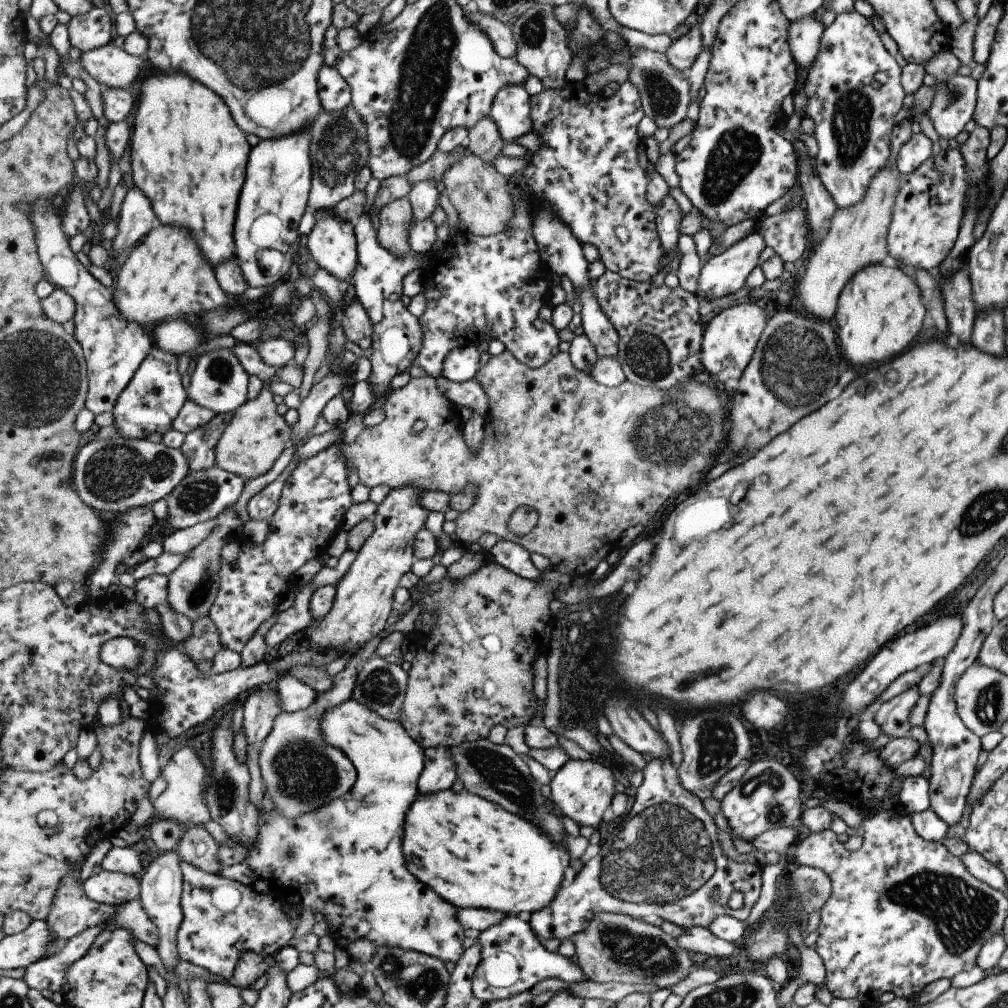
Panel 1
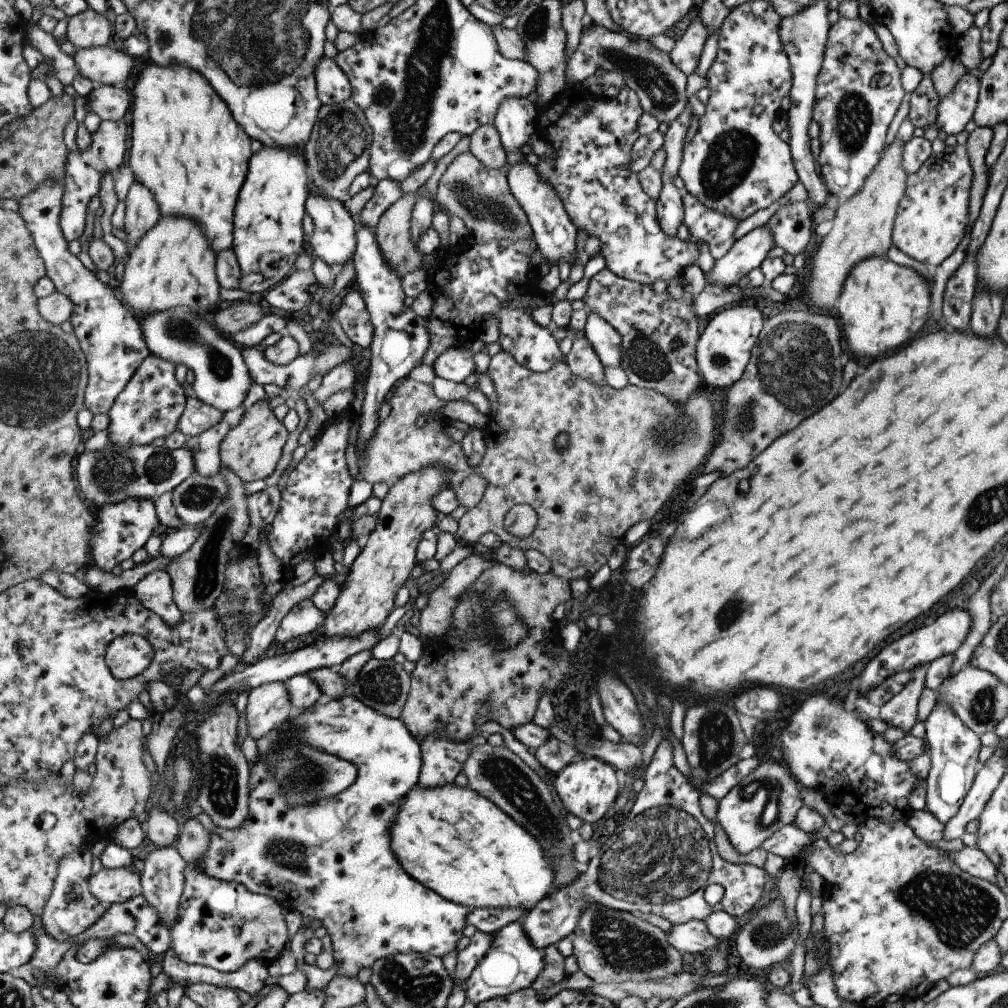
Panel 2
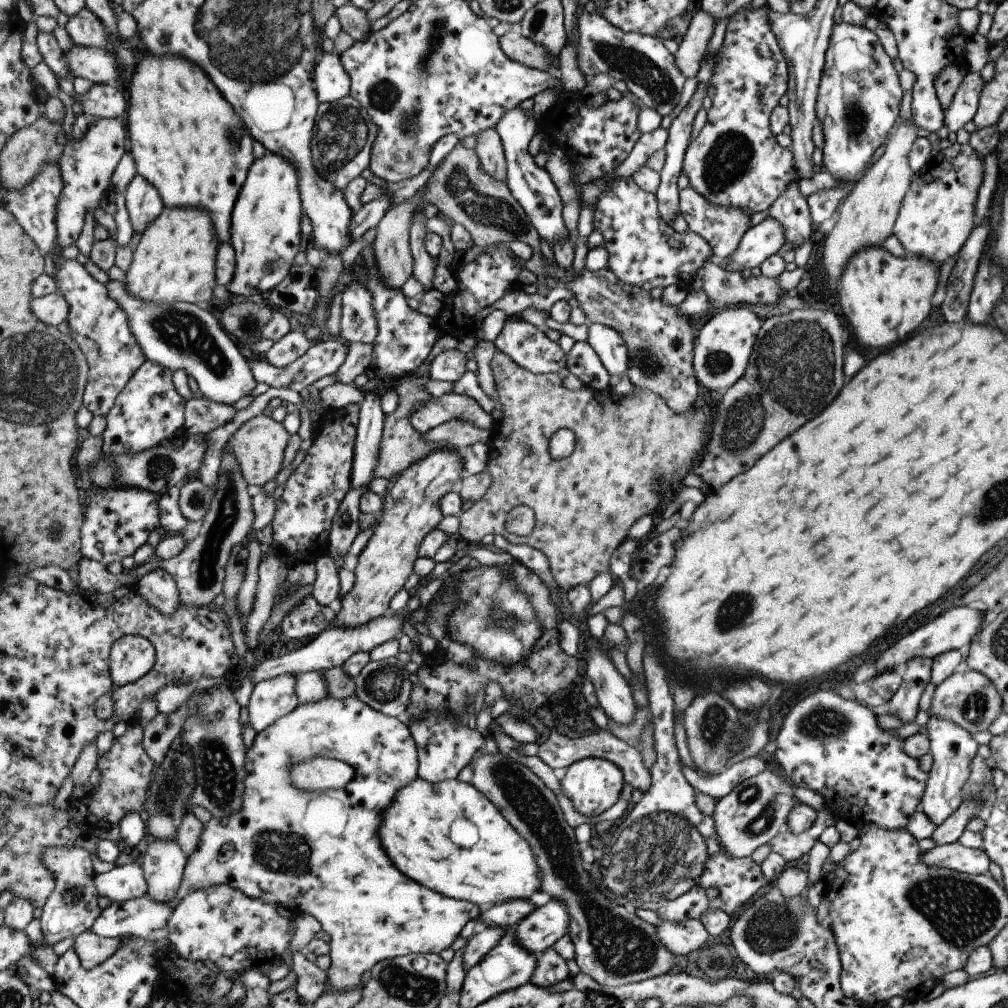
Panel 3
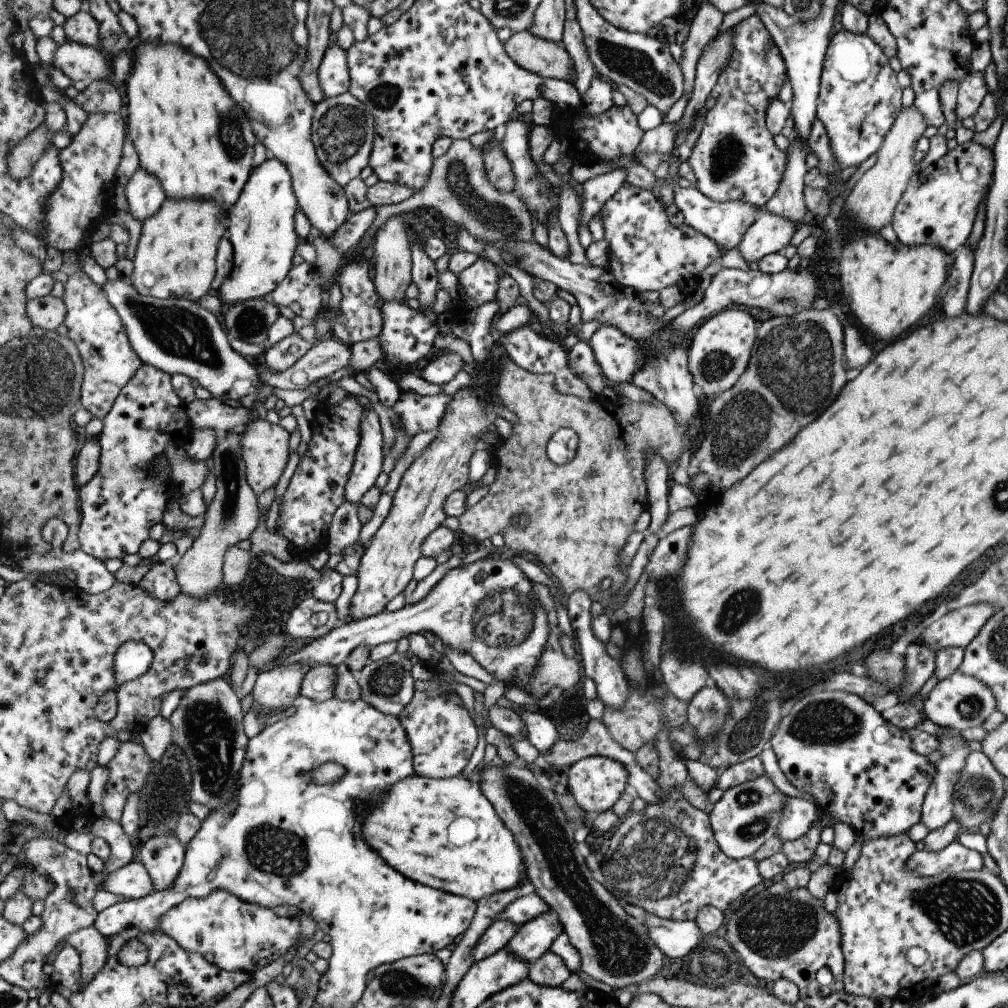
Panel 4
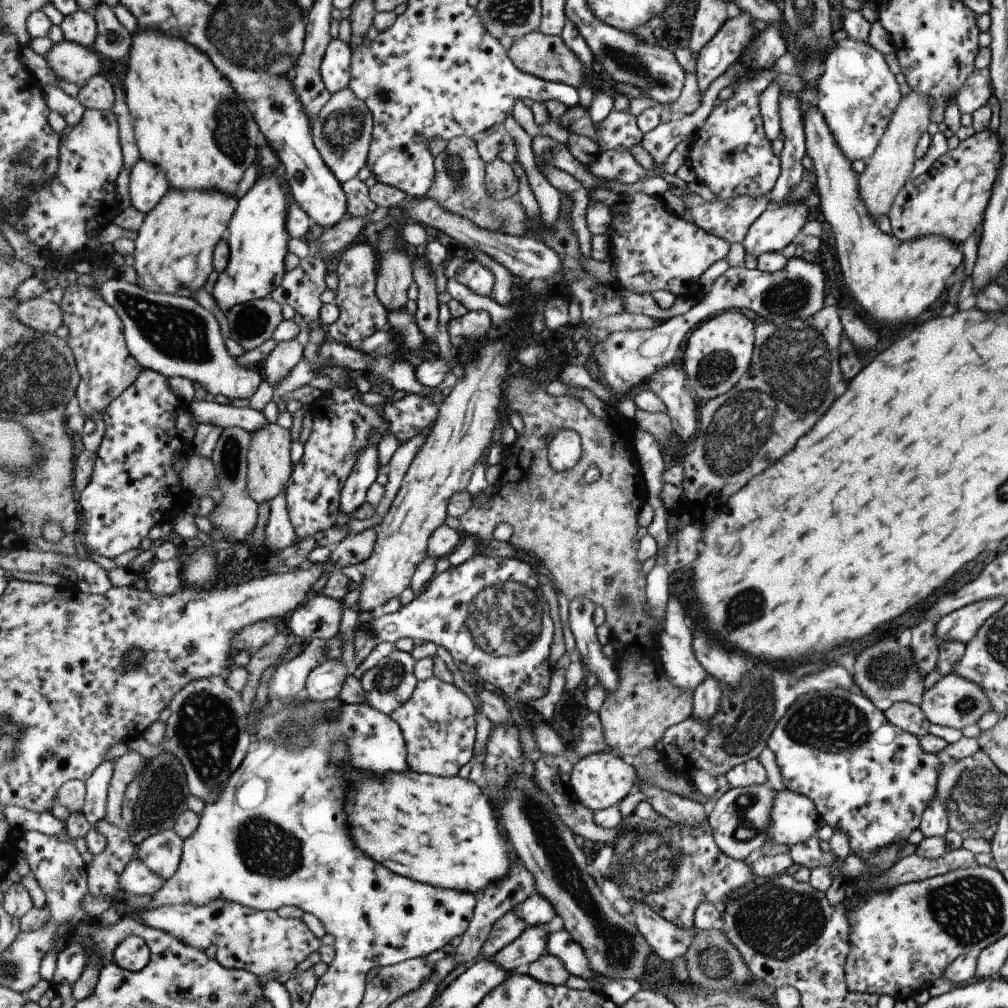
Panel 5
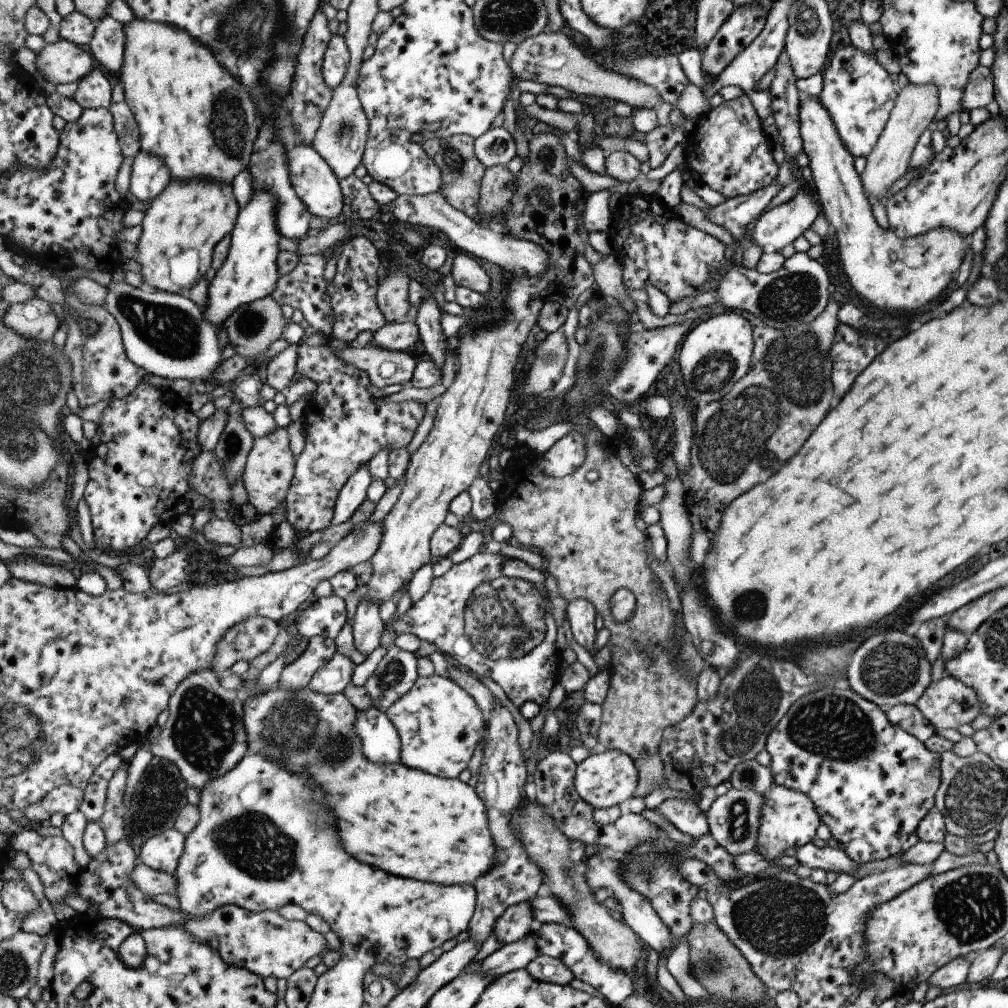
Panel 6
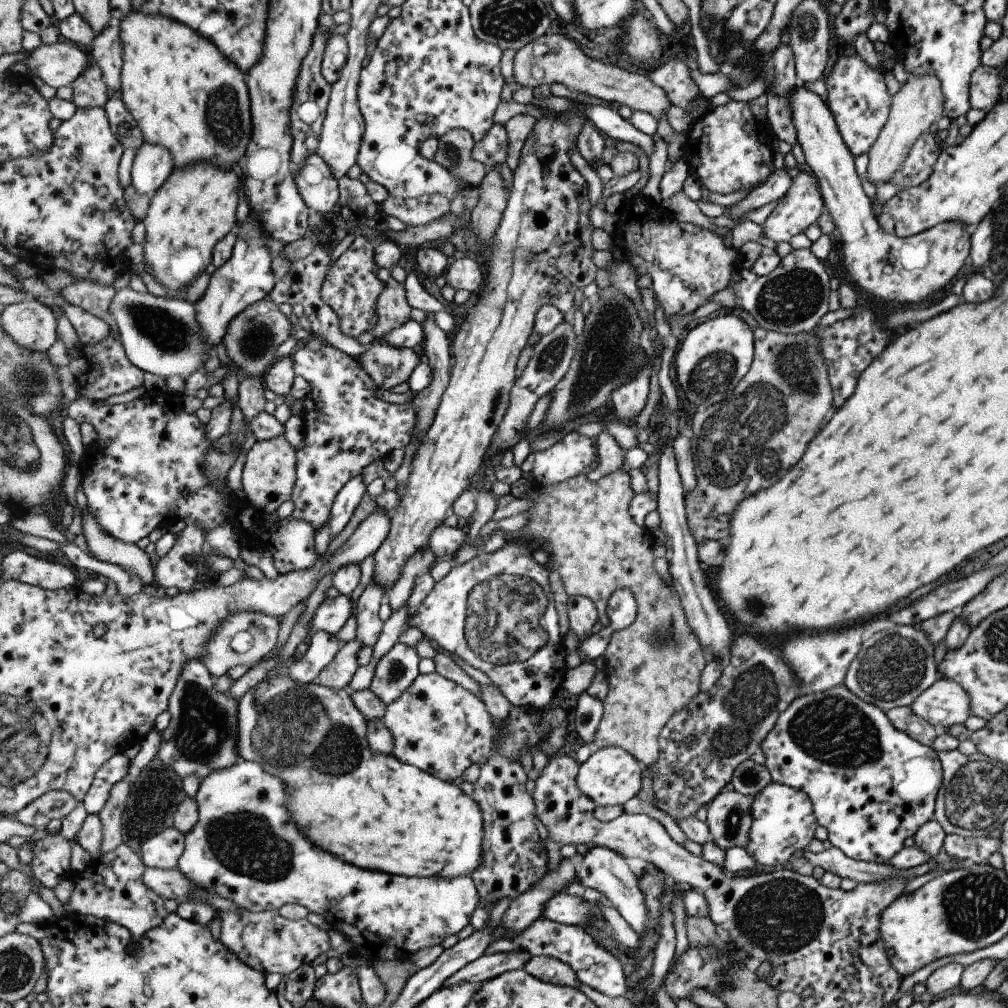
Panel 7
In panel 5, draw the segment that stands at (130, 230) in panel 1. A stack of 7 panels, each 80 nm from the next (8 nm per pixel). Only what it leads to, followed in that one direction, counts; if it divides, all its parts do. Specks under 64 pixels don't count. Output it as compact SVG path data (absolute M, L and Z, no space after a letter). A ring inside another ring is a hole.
M143 158L139 159L131 170L129 194L131 204L147 214L160 203L169 192L170 180L159 165Z

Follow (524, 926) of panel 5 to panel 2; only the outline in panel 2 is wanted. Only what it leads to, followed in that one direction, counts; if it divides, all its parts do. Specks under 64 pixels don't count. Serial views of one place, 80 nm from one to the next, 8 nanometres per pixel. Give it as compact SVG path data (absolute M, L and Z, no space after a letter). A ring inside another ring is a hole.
M476 931L472 936L469 945L458 953L458 964L454 973L454 984L459 986L466 986L467 980L469 980L478 968L478 965L482 963L483 958L487 955L489 948L491 948L491 934L485 934L485 932Z

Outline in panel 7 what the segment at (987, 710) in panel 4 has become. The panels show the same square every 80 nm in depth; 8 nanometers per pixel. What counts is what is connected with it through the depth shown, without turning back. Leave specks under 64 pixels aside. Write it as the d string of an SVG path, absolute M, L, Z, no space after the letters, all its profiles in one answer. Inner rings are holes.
M940 678L923 690L909 708L933 727L963 724L971 716L967 692L957 682Z

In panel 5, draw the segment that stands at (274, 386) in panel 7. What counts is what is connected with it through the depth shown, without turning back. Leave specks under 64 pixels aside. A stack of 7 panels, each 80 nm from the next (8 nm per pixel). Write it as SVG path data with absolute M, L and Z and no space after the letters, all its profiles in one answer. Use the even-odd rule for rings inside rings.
M297 340L279 342L277 348L265 360L266 381L279 385L304 360L305 348Z

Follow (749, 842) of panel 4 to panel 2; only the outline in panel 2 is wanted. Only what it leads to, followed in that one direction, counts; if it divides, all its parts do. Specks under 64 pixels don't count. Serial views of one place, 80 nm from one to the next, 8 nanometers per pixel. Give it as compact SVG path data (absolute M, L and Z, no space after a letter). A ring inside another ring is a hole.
M775 759L757 764L747 776L743 776L723 798L718 801L715 821L725 832L729 844L739 854L747 854L767 840L781 826L792 824L802 806L797 782L782 763Z

